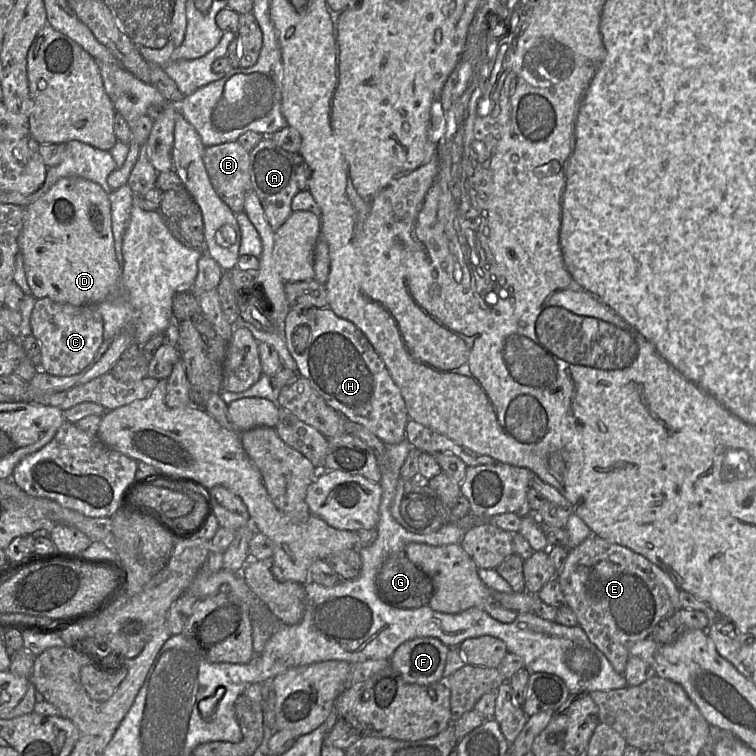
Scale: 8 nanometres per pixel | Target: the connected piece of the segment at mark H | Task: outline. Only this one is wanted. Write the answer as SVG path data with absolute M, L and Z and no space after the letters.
M329 307L291 309L285 319L283 336L297 364L298 374L310 382L328 406L364 426L386 445L395 445L406 439L409 417L404 398L385 363L356 325L338 317Z

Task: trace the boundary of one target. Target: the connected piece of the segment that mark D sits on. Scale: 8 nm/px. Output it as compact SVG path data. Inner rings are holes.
M79 177L57 181L42 197L25 208L18 244L26 279L35 299L50 298L73 306L128 299L128 291L121 283L122 273L114 248L109 195L99 184Z

